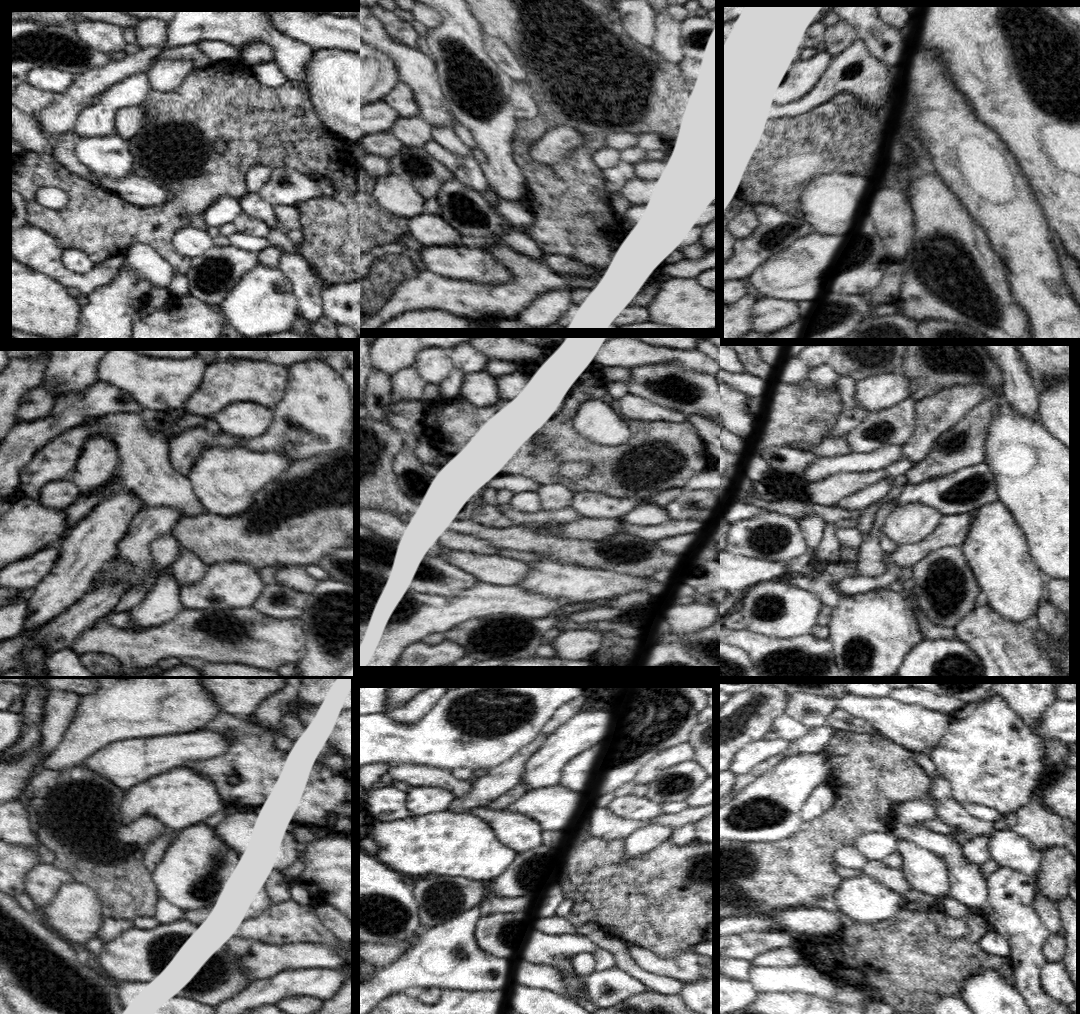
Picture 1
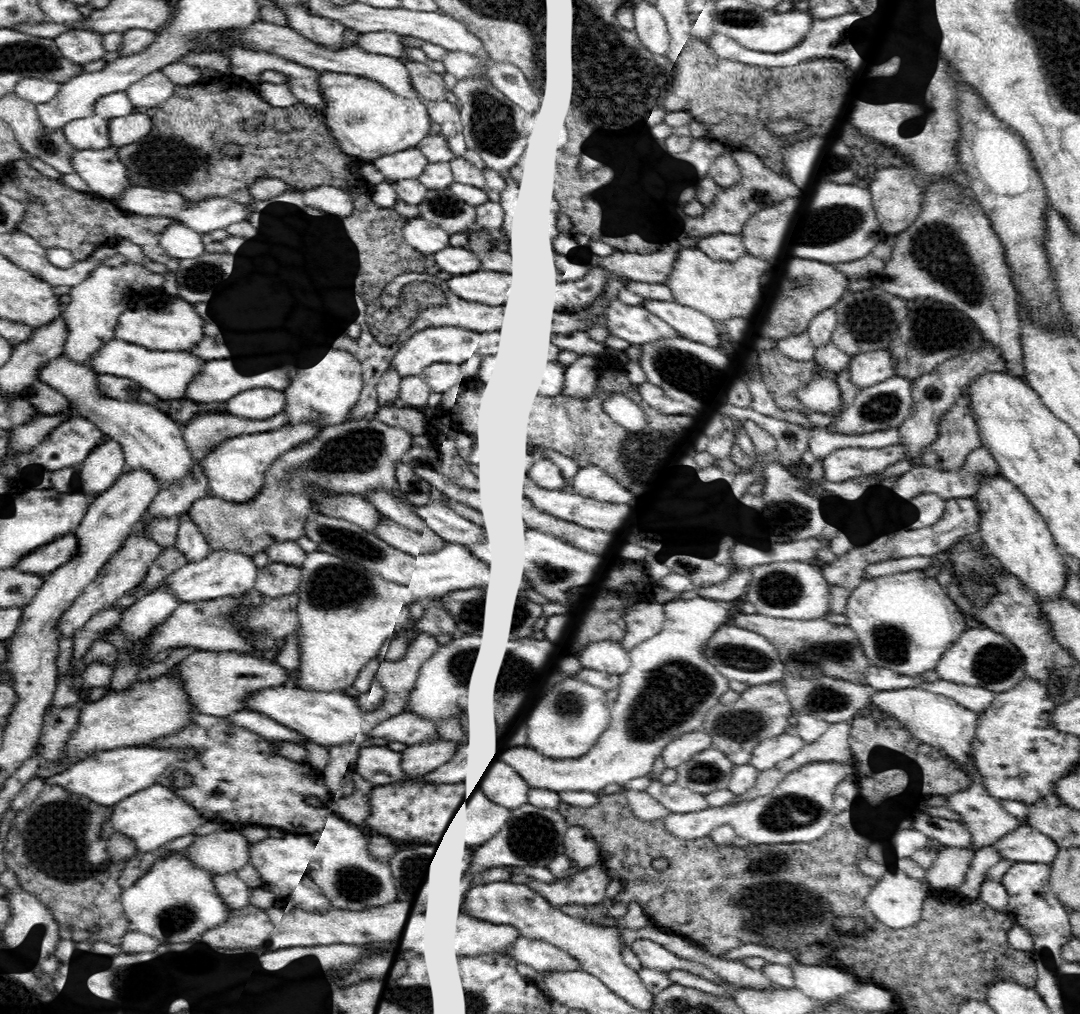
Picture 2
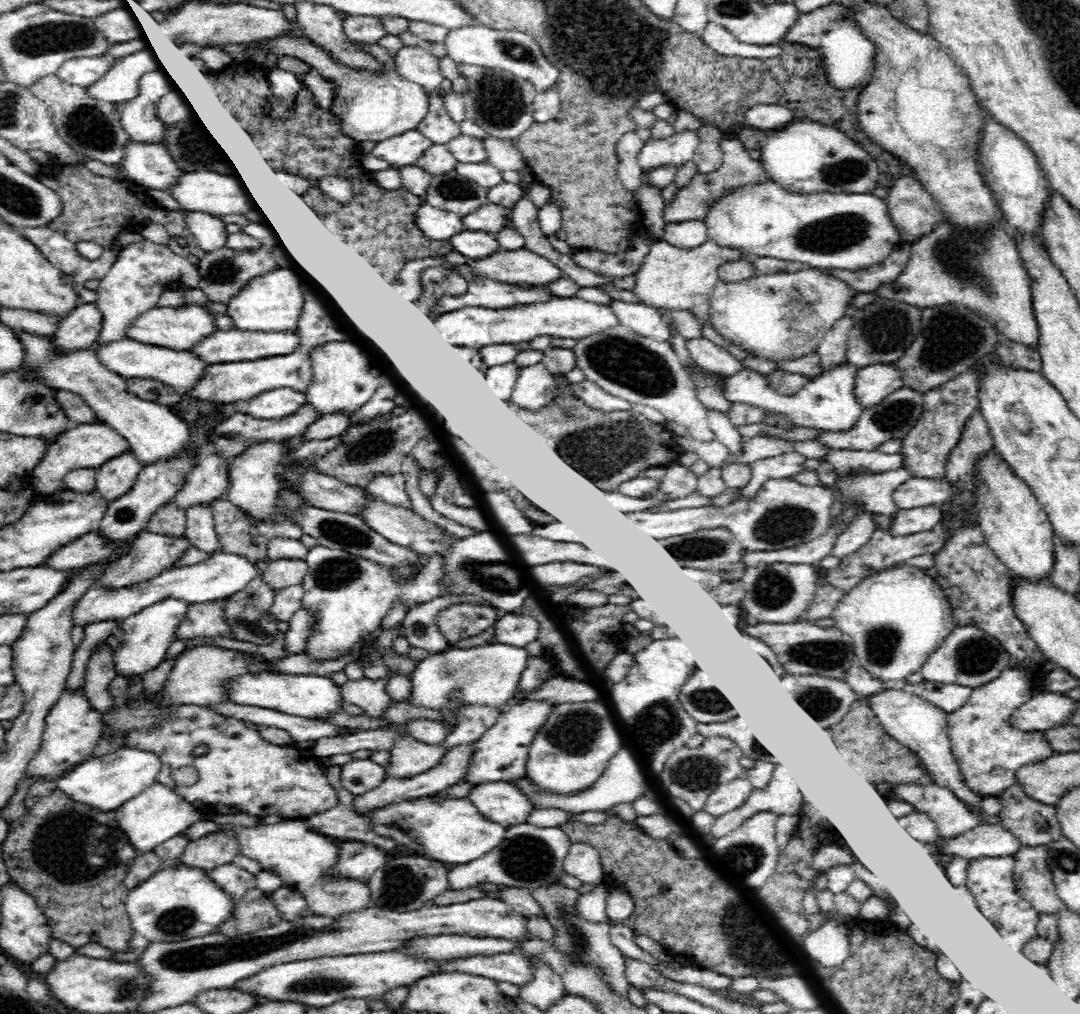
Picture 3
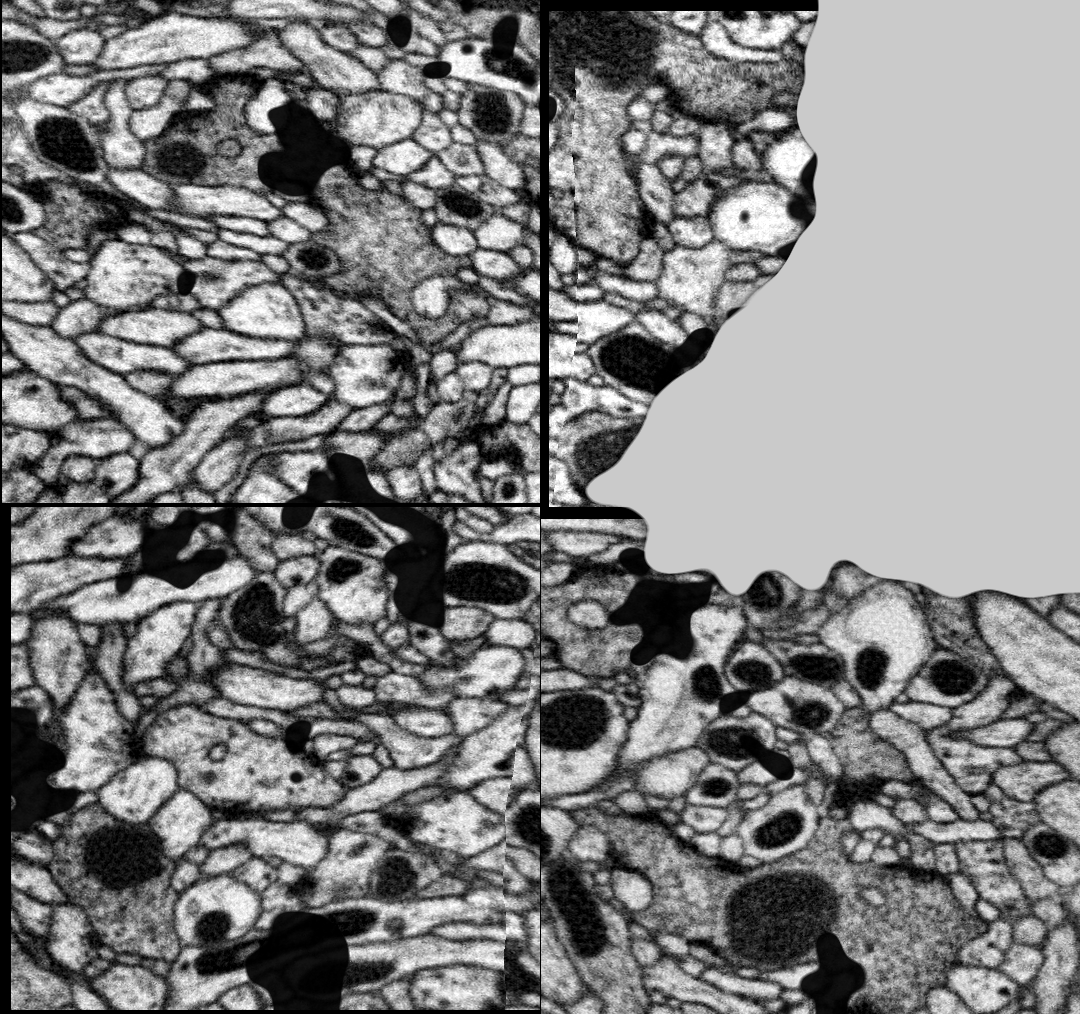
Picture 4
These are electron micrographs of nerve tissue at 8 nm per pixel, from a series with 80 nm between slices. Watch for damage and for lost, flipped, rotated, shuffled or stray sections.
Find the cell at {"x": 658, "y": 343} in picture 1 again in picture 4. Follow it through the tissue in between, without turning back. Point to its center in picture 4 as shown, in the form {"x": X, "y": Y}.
{"x": 656, "y": 323}

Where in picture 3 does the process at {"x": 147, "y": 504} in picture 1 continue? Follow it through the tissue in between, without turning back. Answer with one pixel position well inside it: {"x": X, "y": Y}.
{"x": 155, "y": 434}

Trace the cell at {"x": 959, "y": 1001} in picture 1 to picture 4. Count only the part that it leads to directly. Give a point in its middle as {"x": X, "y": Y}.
{"x": 948, "y": 1013}

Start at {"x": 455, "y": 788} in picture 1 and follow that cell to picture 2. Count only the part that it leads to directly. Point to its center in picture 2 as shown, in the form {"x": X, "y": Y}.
{"x": 408, "y": 729}

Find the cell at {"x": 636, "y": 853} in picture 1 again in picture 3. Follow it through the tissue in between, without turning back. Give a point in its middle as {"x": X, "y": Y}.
{"x": 744, "y": 860}

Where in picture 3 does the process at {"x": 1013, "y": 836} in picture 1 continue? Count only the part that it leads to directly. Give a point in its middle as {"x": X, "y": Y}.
{"x": 988, "y": 840}

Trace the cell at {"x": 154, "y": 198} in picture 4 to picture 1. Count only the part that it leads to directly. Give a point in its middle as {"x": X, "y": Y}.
{"x": 107, "y": 156}

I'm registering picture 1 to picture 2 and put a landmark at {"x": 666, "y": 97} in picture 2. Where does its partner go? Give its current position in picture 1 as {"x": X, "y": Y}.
{"x": 635, "y": 117}

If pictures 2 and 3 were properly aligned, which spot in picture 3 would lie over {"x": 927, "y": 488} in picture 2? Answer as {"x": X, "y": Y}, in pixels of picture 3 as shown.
{"x": 935, "y": 491}

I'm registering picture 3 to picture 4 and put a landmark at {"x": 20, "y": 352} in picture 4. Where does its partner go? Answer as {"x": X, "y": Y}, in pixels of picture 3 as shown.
{"x": 27, "y": 357}

